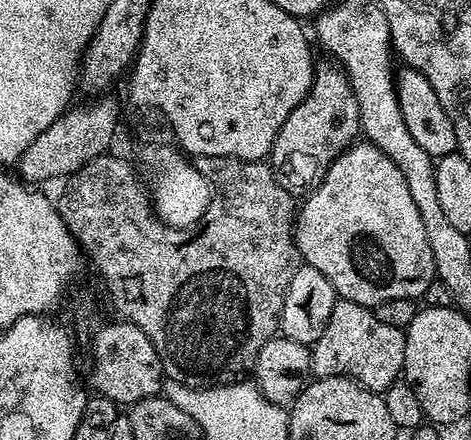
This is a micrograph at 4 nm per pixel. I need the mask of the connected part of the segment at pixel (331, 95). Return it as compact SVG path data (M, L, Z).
M332 60L318 61L313 83L303 96L299 108L283 120L279 136L271 151L273 174L287 193L304 196L318 186L334 160L358 141L361 134L359 100L349 83L345 70Z

